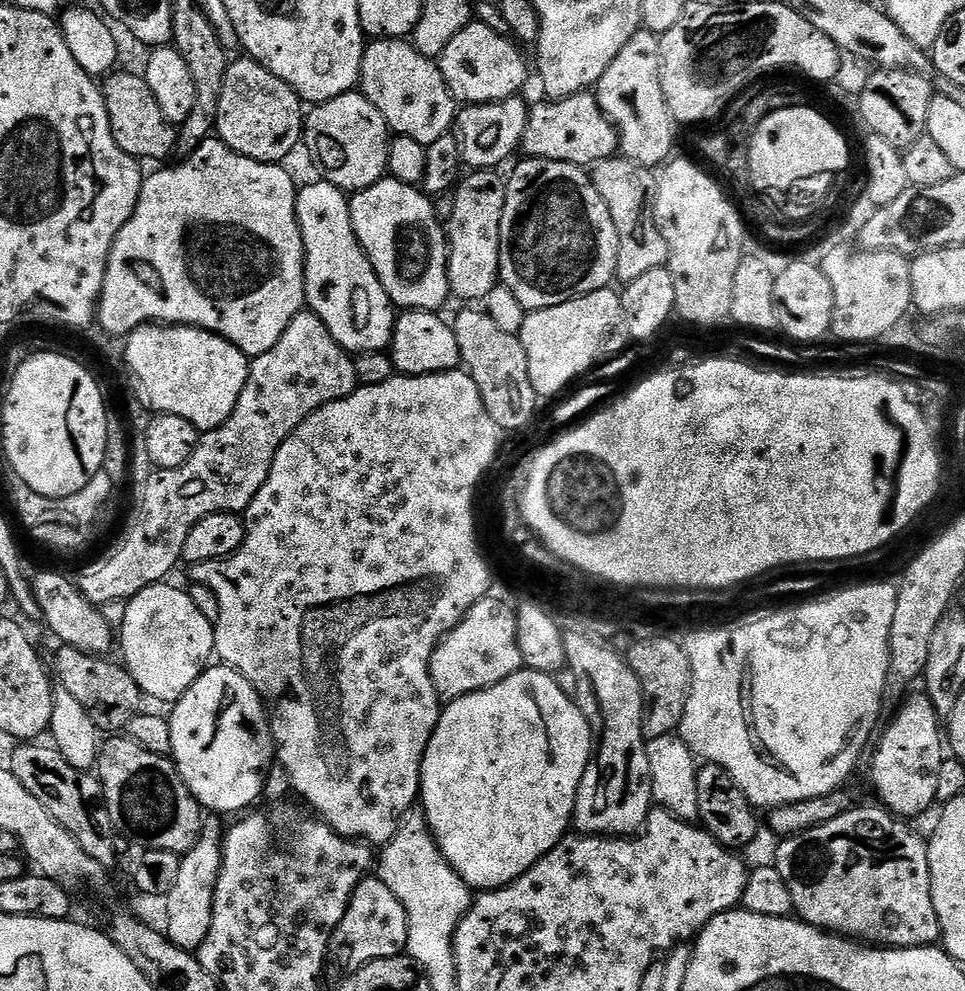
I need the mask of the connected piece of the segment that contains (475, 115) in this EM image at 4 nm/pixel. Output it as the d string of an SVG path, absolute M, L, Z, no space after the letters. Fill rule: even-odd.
M519 95L493 104L465 104L457 111L454 128L460 142L460 158L469 169L499 169L499 164L506 163L515 152L521 151L530 111L529 101L524 99Z

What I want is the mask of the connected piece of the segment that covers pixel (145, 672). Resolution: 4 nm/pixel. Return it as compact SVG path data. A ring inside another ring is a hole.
M161 582L142 590L133 600L126 603L126 622L118 629L118 648L124 651L122 663L128 672L138 682L141 693L145 697L153 696L156 700L175 702L190 690L190 686L200 677L208 660L218 648L218 633L213 624L194 606L191 595L180 588L175 588L172 582Z

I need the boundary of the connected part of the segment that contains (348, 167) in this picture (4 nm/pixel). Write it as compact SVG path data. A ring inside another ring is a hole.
M353 90L334 98L325 104L317 104L307 113L304 121L303 147L308 147L310 155L316 159L320 167L319 175L338 186L345 194L355 194L374 186L379 180L385 179L388 171L388 145L390 129L387 122L378 114L378 110L364 97L363 92Z

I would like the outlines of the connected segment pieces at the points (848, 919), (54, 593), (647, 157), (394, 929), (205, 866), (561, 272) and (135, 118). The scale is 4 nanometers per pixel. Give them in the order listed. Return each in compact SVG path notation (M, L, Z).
M857 806L850 809L846 814L842 814L838 818L834 818L830 822L826 822L817 828L811 828L805 832L799 832L796 836L785 836L779 841L780 844L776 848L776 860L774 859L774 866L782 874L782 878L786 878L786 886L790 886L790 898L794 898L794 912L799 919L803 920L806 924L813 924L815 928L823 931L833 933L838 936L843 936L853 942L863 942L868 946L887 946L889 948L926 948L935 945L940 940L940 923L938 922L938 914L934 914L934 902L932 901L932 875L930 874L930 862L928 861L928 845L925 837L920 837L914 829L911 828L911 823L905 822L901 817L892 815L887 808L883 806L875 806L876 808L863 808Z
M40 572L31 577L32 597L40 605L40 616L48 623L48 628L60 639L65 648L81 648L93 656L107 657L114 648L114 630L102 618L99 607L80 593L77 581L63 580L56 572Z
M643 30L636 32L634 38L622 46L618 58L610 62L610 70L602 74L594 95L604 111L604 117L616 125L623 159L632 160L643 168L655 169L673 155L678 125L672 119L670 106L666 106L666 94L662 94L659 36Z
M369 874L365 876L363 880L358 882L358 886L350 898L350 906L346 906L346 914L334 930L332 944L328 948L327 963L331 967L333 964L336 968L344 968L343 970L355 970L375 960L401 955L407 947L408 923L402 902L398 902L398 898L394 898L390 886L386 886L386 882L382 882L379 875Z
M216 818L205 819L204 831L196 845L180 857L178 866L178 882L174 882L174 890L166 897L168 904L168 928L166 936L179 948L199 949L200 943L210 934L210 918L214 910L214 890L218 882L218 874L222 866L222 827Z
M521 159L521 164L507 177L506 210L502 210L502 238L500 239L500 279L510 290L514 290L514 298L522 302L528 312L537 312L550 306L562 306L562 302L570 302L579 296L590 294L599 288L609 287L616 280L618 266L618 230L614 230L614 218L610 218L610 210L592 185L592 177L579 164L567 164L557 160Z
M116 70L103 81L102 91L106 110L110 118L110 130L114 134L114 142L126 150L126 154L135 156L137 161L164 160L178 148L178 132L167 120L158 106L158 98L154 98L154 90L144 81L143 75Z

